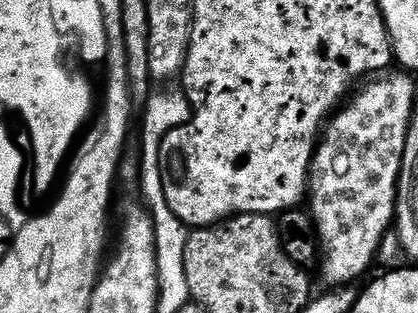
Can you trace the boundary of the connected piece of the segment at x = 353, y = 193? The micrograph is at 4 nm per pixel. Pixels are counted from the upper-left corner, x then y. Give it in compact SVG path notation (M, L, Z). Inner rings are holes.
M382 136L382 138L376 140L374 148L372 148L372 150L364 150L364 152L360 154L360 158L352 158L352 156L314 156L310 159L310 174L308 177L308 201L310 200L310 208L308 207L308 215L314 222L315 232L318 233L320 264L322 260L322 276L330 283L327 284L330 286L349 285L351 282L354 282L350 280L356 279L357 276L373 262L374 251L377 250L378 243L381 242L382 235L385 234L386 228L388 232L394 218L394 199L396 198L396 194L392 194L392 184L398 184L398 171L396 170L396 166L400 166L400 164L380 164L380 158L382 158L382 156L392 156L392 152L394 152L394 156L402 156L402 152L400 151L400 138L394 136L392 140L386 140L386 138Z

